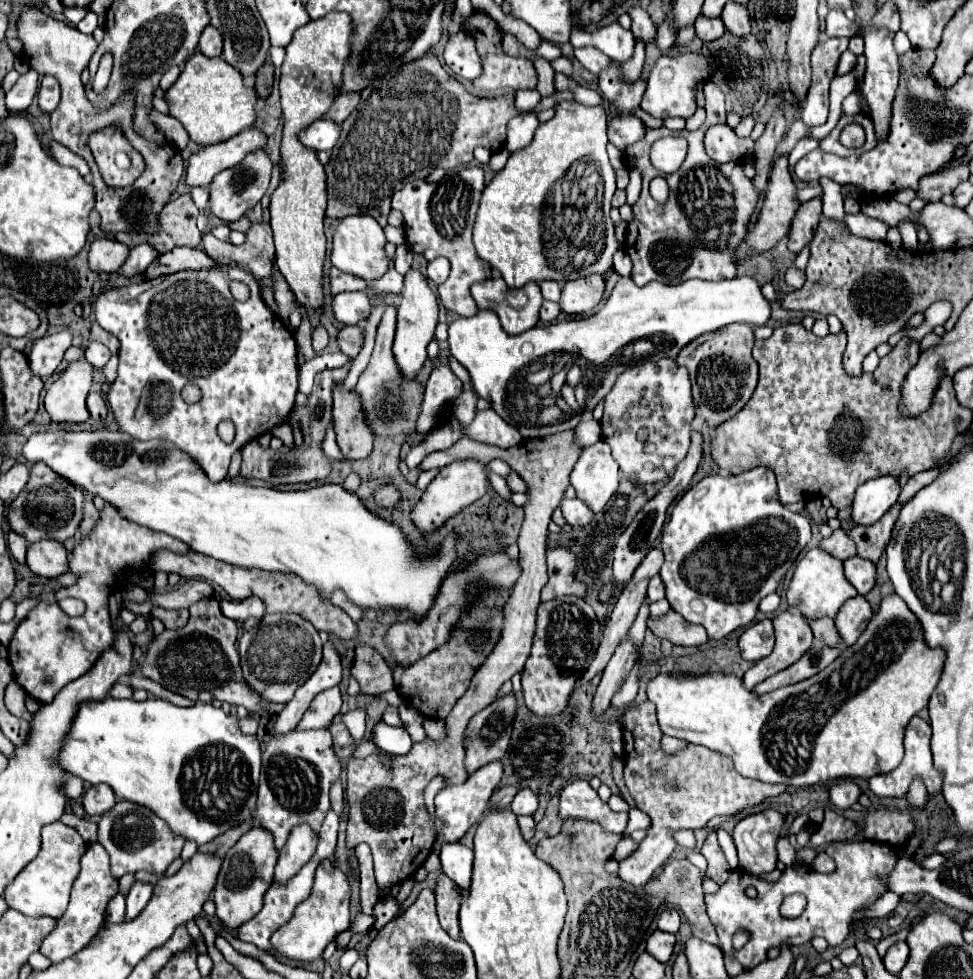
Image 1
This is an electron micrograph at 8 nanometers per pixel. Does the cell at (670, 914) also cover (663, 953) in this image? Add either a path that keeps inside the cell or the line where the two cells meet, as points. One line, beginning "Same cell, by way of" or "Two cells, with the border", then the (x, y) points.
Two cells, with the border (658, 930), (673, 933), (676, 935)

